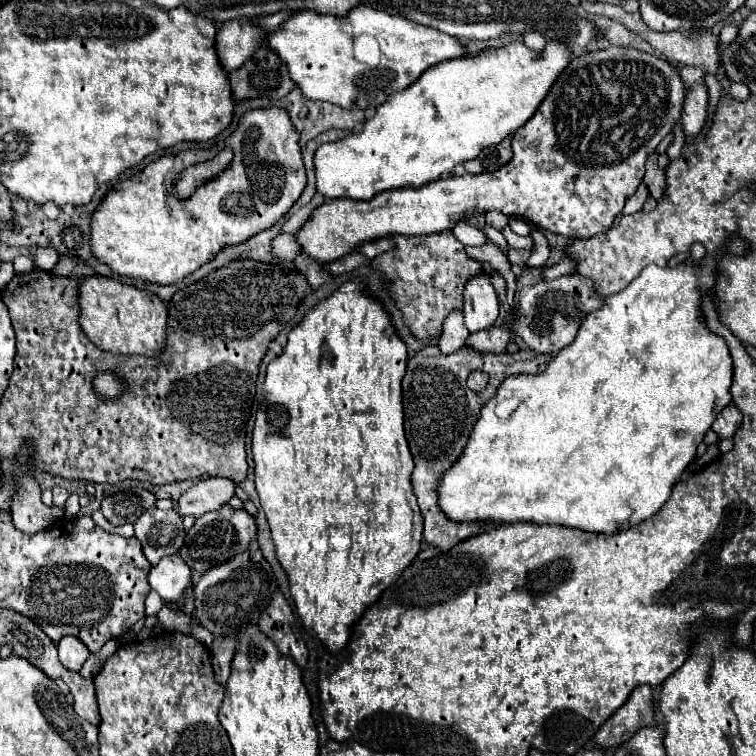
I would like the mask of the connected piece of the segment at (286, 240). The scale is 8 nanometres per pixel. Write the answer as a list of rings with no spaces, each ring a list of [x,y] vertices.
[[[278,235],[276,241],[272,243],[272,257],[278,259],[294,259],[298,255],[298,243],[294,241],[292,235]]]

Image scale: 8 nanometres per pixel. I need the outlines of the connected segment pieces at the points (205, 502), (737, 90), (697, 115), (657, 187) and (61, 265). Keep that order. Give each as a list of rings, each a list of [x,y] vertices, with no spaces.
[[[208,477],[198,481],[176,501],[178,513],[184,517],[202,517],[208,511],[220,509],[234,495],[236,485],[224,477]]]
[[[730,83],[726,93],[732,95],[734,99],[742,99],[742,101],[746,101],[750,97],[750,91],[748,91],[748,87],[744,87],[744,83]]]
[[[702,85],[690,87],[684,109],[682,109],[682,117],[680,117],[680,125],[682,125],[682,131],[686,137],[692,139],[702,131],[706,117],[708,117],[706,109],[708,109],[706,87],[702,87]]]
[[[652,153],[646,161],[644,183],[648,185],[650,195],[658,201],[662,197],[662,191],[664,191],[664,169],[658,167],[658,153]]]
[[[60,259],[58,261],[58,265],[54,267],[54,273],[60,273],[60,275],[66,275],[66,277],[70,277],[72,273],[74,273],[74,269],[76,269],[76,261],[74,259]]]

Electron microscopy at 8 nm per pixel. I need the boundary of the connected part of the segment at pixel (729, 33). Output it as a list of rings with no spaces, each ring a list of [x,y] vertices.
[[[724,25],[722,31],[720,31],[718,51],[724,51],[724,47],[728,47],[728,43],[732,43],[736,39],[736,33],[738,33],[738,27],[736,25]]]

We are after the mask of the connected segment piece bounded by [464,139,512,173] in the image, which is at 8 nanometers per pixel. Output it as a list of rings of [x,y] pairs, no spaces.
[[[506,139],[498,147],[488,147],[476,159],[464,163],[464,169],[468,173],[488,173],[500,169],[502,165],[508,165],[510,159],[512,159],[512,147],[510,139]]]

